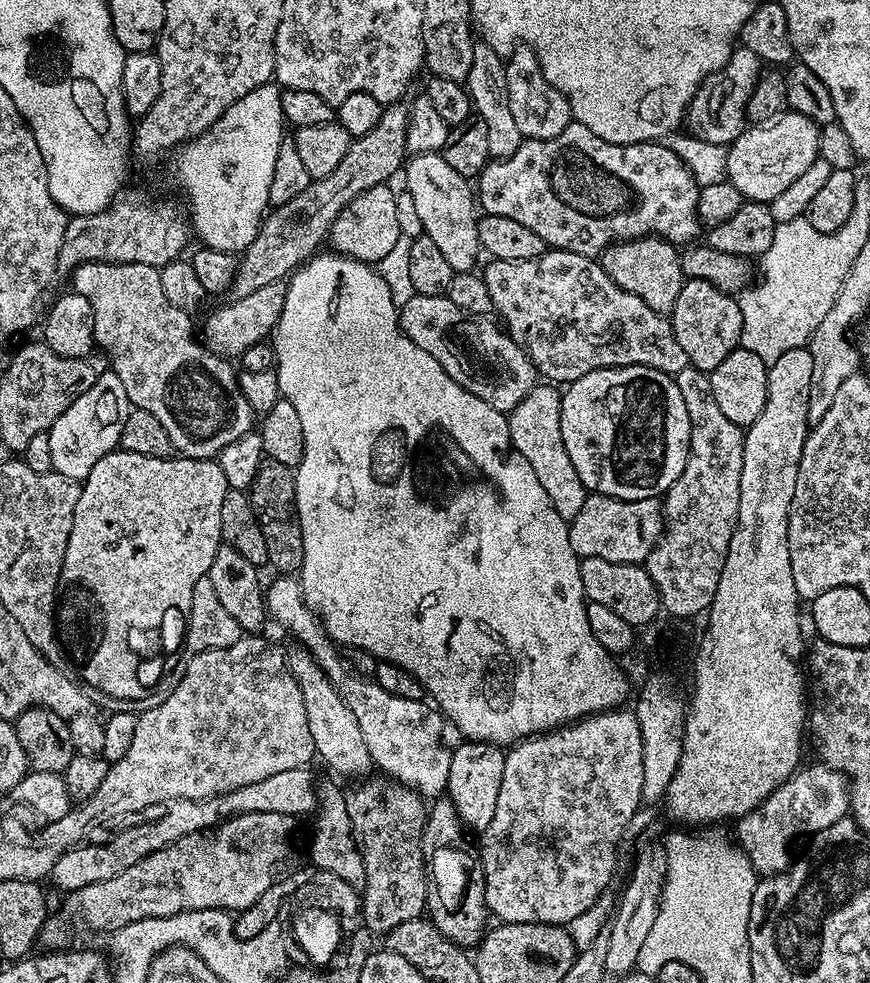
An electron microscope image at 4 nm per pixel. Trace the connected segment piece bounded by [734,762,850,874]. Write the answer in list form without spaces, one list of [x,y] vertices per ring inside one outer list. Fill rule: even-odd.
[[[828,764],[801,767],[780,788],[775,788],[753,812],[735,821],[735,839],[747,853],[757,873],[787,872],[794,859],[792,847],[849,815],[848,777]]]

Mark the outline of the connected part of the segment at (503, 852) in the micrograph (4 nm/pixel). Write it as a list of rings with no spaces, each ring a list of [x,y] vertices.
[[[609,710],[593,712],[591,716],[574,720],[570,724],[551,730],[545,730],[538,736],[529,736],[518,744],[511,745],[505,751],[506,766],[502,770],[502,786],[498,790],[498,802],[494,809],[494,818],[482,829],[478,855],[484,867],[486,882],[486,902],[489,913],[503,923],[546,923],[568,926],[574,918],[590,910],[604,893],[612,875],[616,872],[616,851],[622,847],[623,831],[626,824],[640,808],[642,792],[642,732],[636,721],[635,711]]]

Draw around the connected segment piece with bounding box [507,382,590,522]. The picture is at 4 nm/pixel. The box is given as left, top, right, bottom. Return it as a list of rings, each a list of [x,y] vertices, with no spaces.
[[[548,382],[537,383],[535,388],[514,406],[514,410],[507,413],[508,429],[512,439],[512,448],[526,462],[530,462],[534,470],[534,478],[542,482],[542,490],[550,498],[554,510],[562,514],[562,518],[571,521],[578,510],[582,510],[582,502],[586,502],[589,490],[578,478],[578,470],[574,470],[574,462],[570,462],[570,454],[566,454],[566,442],[562,442],[562,406],[560,397],[562,395],[559,387]]]

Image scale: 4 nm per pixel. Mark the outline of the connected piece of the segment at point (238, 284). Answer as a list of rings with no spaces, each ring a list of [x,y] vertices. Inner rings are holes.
[[[397,102],[387,105],[374,130],[353,139],[352,145],[346,150],[346,158],[338,162],[333,172],[326,174],[326,178],[312,179],[302,194],[290,198],[290,202],[282,202],[282,206],[272,208],[260,221],[254,242],[250,242],[250,246],[239,253],[240,265],[227,295],[234,300],[246,298],[246,294],[252,294],[261,286],[291,277],[305,260],[311,260],[317,255],[320,242],[323,238],[325,241],[333,221],[342,209],[366,190],[379,184],[388,184],[391,176],[401,171],[406,160],[407,125],[408,104]]]

